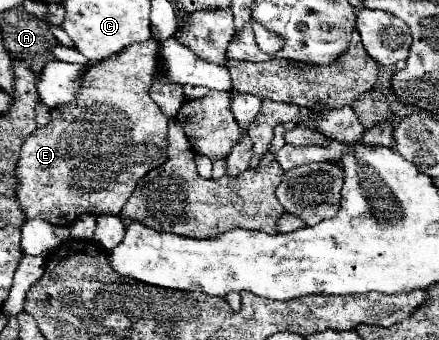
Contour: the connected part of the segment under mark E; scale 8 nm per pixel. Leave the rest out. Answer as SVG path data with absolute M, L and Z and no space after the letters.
M150 39L142 45L130 45L114 57L94 63L84 73L82 89L70 105L60 105L50 111L50 123L36 129L20 151L16 167L18 175L18 201L28 219L44 219L54 225L70 227L78 215L106 213L118 215L122 205L132 195L136 183L152 169L164 163L164 149L168 147L166 115L150 101L148 85L154 77L158 55L158 41Z

